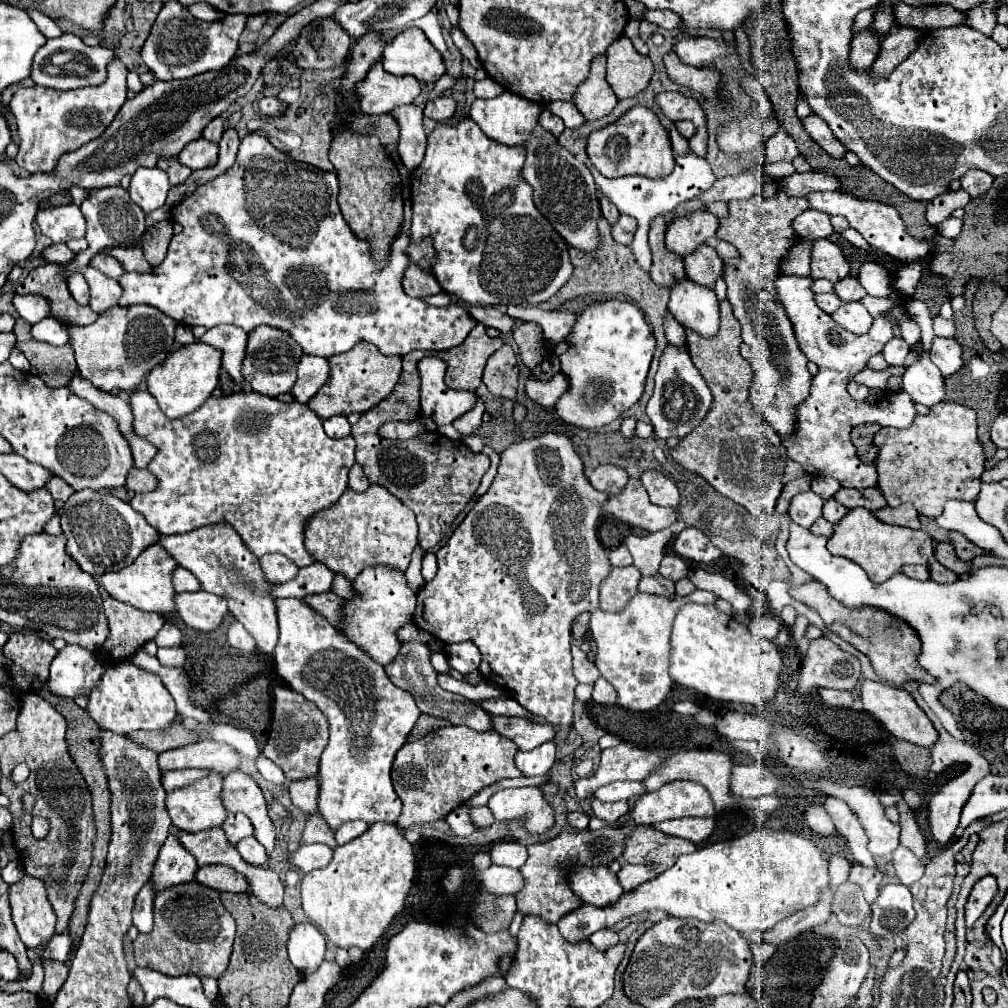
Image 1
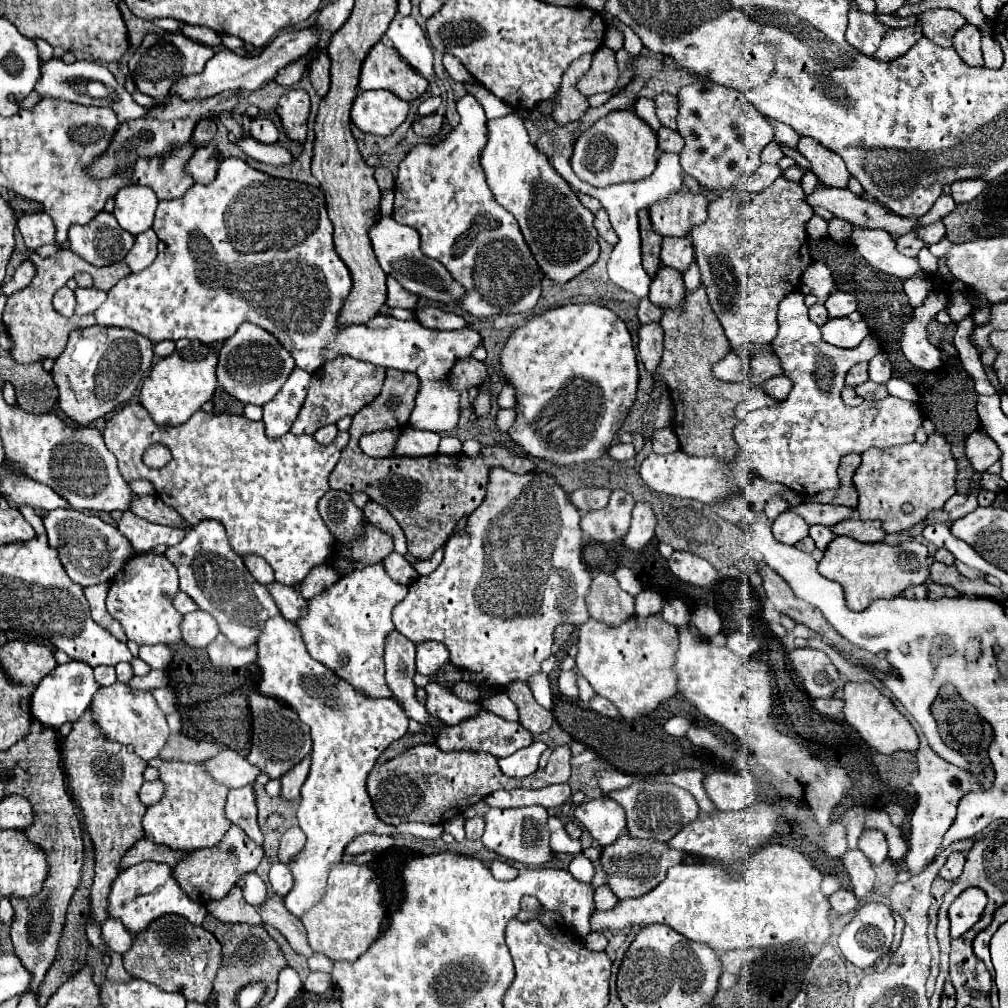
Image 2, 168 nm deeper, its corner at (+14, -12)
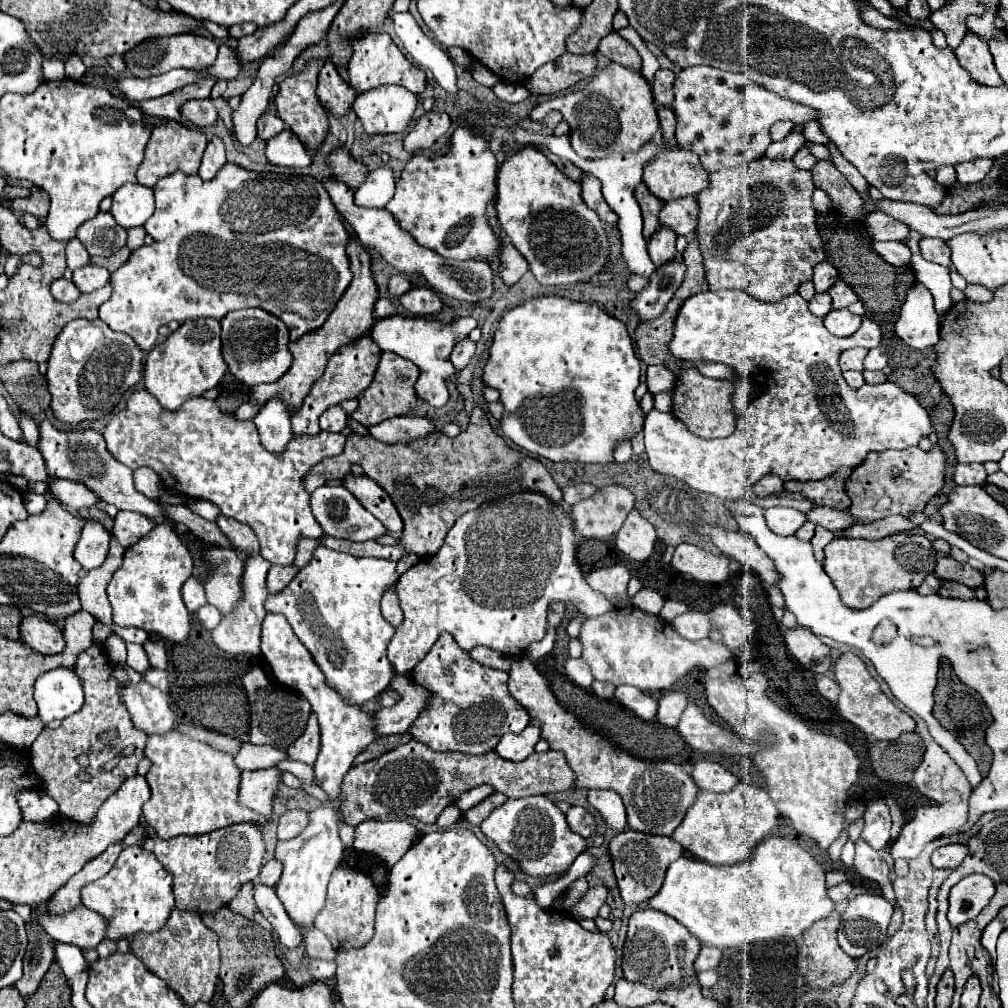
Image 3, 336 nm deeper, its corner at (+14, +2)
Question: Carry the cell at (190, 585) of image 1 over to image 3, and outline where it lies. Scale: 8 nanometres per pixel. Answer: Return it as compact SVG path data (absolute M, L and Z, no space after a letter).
M189 576L181 588L181 594L183 594L183 602L187 606L189 612L195 612L197 608L201 608L207 598L205 598L205 592L203 592L203 586L199 584L199 580L195 576Z

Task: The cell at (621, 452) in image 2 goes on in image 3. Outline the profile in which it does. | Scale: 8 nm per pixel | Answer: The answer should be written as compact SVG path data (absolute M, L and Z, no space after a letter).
M623 440L621 446L615 448L615 454L613 456L615 456L615 462L627 462L631 458L631 454L633 454L631 452L631 440L627 440L627 442Z

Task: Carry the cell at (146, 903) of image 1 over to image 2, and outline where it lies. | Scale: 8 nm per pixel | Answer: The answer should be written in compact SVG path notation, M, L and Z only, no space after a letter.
M107 918L105 922L99 924L101 926L101 936L107 944L107 948L111 952L117 952L117 954L125 954L131 944L133 944L133 936L125 930L125 926L119 922L119 920L113 920L113 918Z

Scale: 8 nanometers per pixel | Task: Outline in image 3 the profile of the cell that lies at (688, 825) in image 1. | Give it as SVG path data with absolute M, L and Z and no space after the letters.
M739 782L731 792L717 794L699 790L697 802L687 810L683 822L675 828L673 838L681 842L685 850L693 856L719 864L733 866L745 862L753 848L771 834L771 830L779 822L779 810L775 802L763 788L755 788L747 782Z

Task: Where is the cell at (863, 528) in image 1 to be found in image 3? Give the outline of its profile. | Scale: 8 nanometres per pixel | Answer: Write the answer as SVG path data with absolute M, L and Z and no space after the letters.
M901 532L881 540L837 536L825 546L823 568L833 578L841 600L851 608L867 608L879 596L895 590L911 590L921 584L925 574L933 572L937 552L923 534Z

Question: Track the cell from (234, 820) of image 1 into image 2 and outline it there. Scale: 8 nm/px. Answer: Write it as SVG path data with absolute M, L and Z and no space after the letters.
M231 826L223 840L213 848L187 852L185 858L173 868L173 878L191 900L195 900L197 904L207 904L209 900L225 898L241 876L257 870L263 856L263 844L253 844L253 840L249 840L249 836L241 828Z

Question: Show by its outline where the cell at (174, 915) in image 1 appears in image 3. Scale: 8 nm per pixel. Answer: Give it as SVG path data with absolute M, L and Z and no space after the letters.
M173 908L167 924L153 932L153 934L135 934L131 938L131 952L159 978L163 978L169 988L173 988L175 992L179 992L179 996L185 1000L187 1006L193 1006L195 1002L209 1002L215 994L215 986L217 986L217 972L219 972L219 944L217 944L217 934L207 928L201 922L199 914L193 912L185 912L179 908Z

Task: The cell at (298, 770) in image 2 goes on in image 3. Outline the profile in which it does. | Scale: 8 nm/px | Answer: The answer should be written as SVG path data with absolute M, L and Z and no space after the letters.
M311 714L303 736L297 742L293 742L293 746L287 748L287 758L313 766L317 758L317 750L319 750L319 724L317 724L317 716Z

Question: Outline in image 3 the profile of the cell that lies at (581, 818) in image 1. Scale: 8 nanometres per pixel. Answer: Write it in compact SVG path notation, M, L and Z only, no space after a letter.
M571 806L569 808L567 824L569 824L569 828L573 828L573 832L581 834L583 838L593 836L593 832L595 832L595 820L593 820L591 812L587 812L581 806Z

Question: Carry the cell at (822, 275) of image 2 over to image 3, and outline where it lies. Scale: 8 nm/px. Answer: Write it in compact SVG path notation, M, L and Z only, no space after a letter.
M827 260L819 262L819 264L815 266L815 274L813 274L815 290L817 290L817 292L827 292L827 290L833 286L833 282L835 282L837 276L839 276L839 274L837 274L837 270L835 270L833 264L829 264Z

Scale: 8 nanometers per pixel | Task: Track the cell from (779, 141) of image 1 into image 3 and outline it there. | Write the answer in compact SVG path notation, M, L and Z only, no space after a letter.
M777 122L777 124L773 124L771 126L771 140L773 142L779 142L779 140L783 140L791 130L793 130L793 122Z

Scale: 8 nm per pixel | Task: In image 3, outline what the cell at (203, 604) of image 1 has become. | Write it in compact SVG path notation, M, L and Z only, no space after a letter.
M205 604L205 606L201 606L201 608L197 610L197 620L201 622L203 628L213 630L213 628L221 622L221 612L219 612L215 606Z

